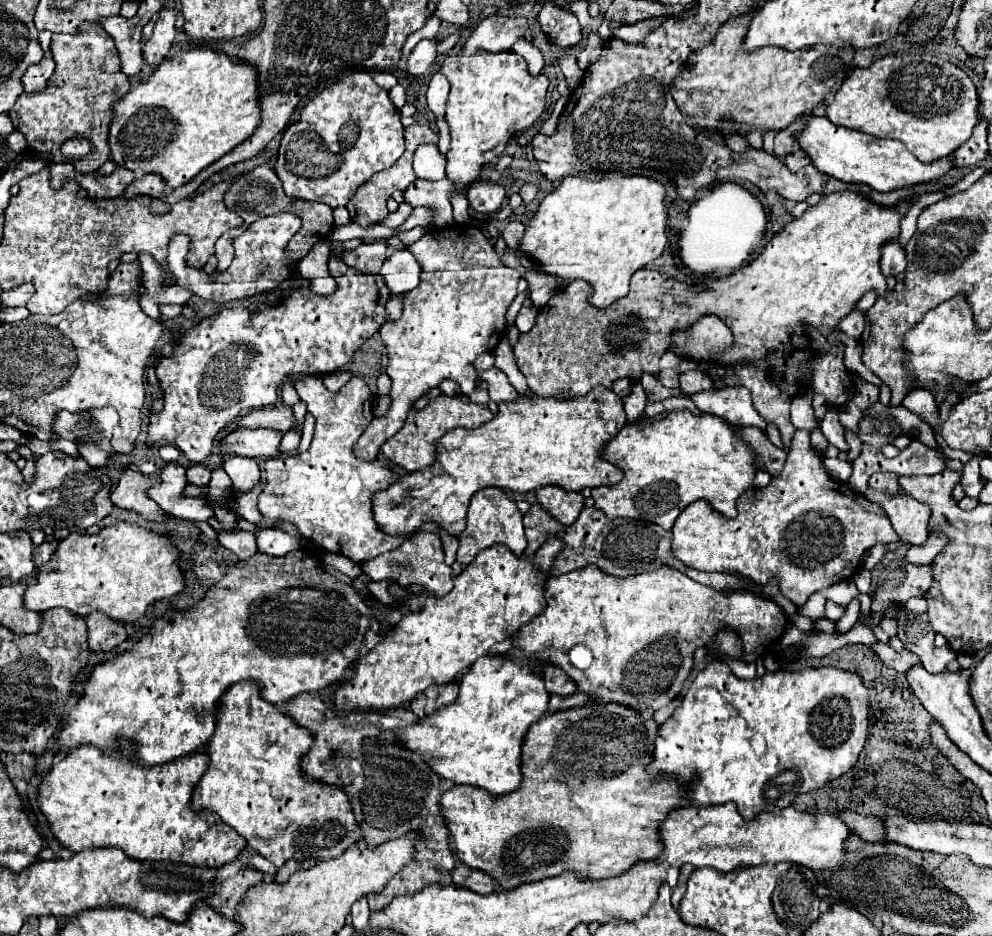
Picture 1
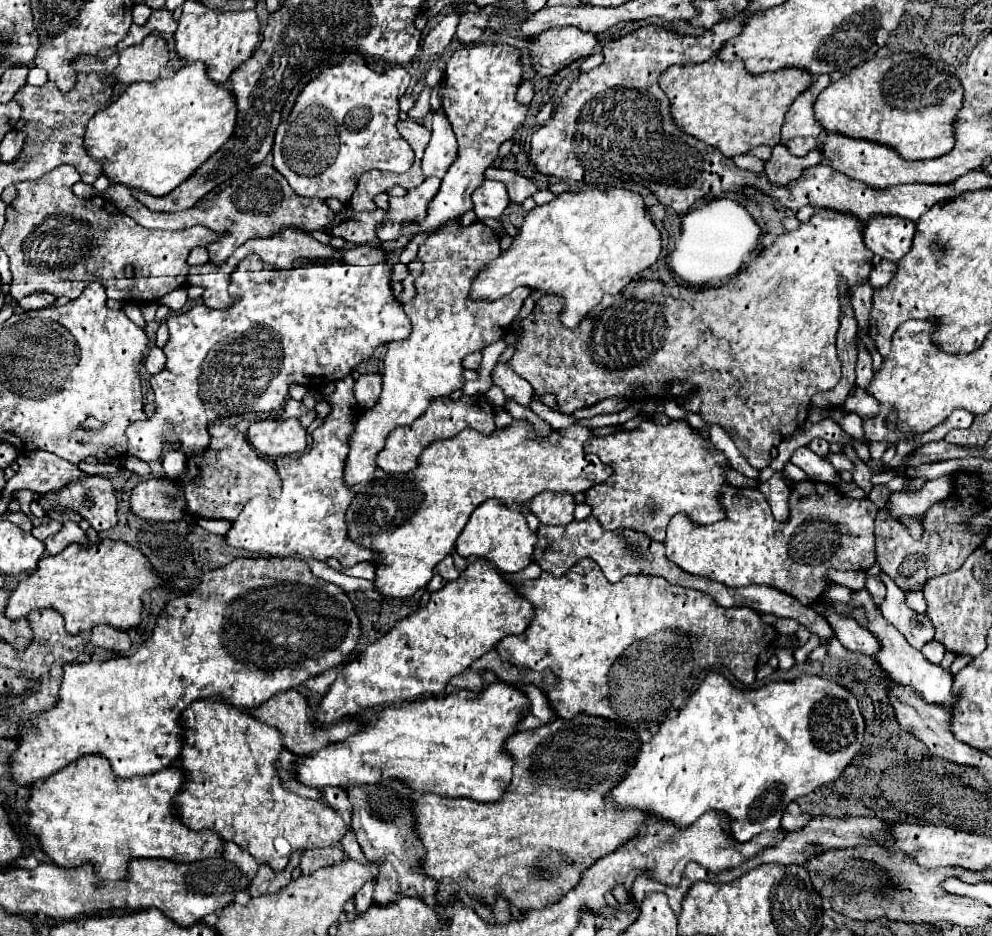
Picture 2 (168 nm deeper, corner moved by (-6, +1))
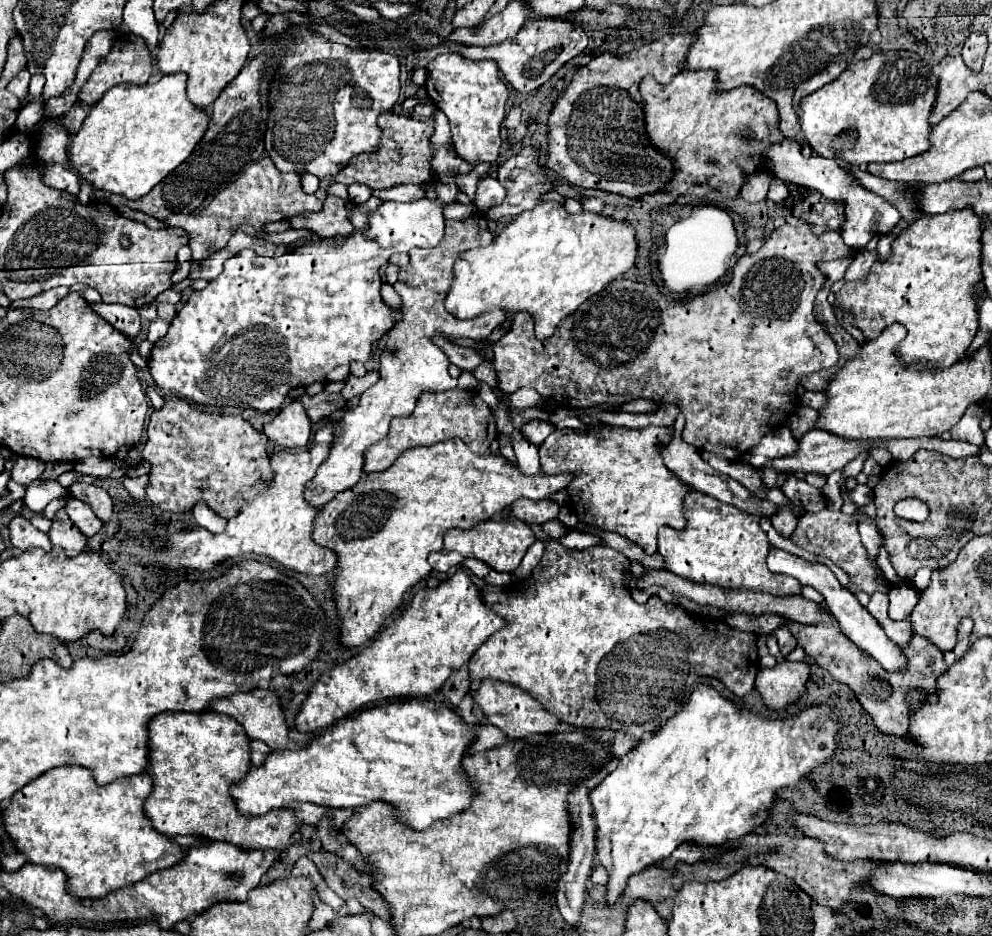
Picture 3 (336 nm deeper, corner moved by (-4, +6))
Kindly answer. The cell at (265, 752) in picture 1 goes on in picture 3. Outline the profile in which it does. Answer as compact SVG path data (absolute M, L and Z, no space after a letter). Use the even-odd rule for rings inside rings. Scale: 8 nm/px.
M177 711L177 713L161 713L161 715L157 715L157 717L153 717L151 719L151 723L149 723L149 747L153 747L153 751L149 753L149 767L147 767L147 773L149 775L153 775L153 783L155 783L155 787L153 787L153 793L149 795L149 799L145 801L145 813L149 815L149 819L151 819L151 823L153 823L153 827L157 829L157 831L161 831L161 833L165 833L165 835L205 835L205 837L209 837L209 839L213 839L213 841L227 841L227 843L233 843L233 845L237 845L237 847L245 847L245 849L275 849L275 851L285 851L287 847L291 847L293 845L293 833L303 825L303 823L299 823L299 819L297 819L297 813L295 813L295 809L275 809L275 811L269 811L269 813L265 813L265 815L243 815L239 809L237 809L237 803L235 803L235 799L231 797L231 787L233 785L237 785L245 775L247 775L247 771L249 771L249 767L251 767L251 739L247 737L247 733L245 733L245 729L241 727L241 723L237 723L233 717L229 717L229 715L223 715L223 713L213 713L213 711L203 711L203 713L187 713L187 711Z

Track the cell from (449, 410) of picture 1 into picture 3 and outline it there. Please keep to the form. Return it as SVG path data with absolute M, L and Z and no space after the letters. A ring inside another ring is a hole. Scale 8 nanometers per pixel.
M451 389L443 393L423 393L421 399L417 401L415 411L409 417L395 417L391 419L391 427L385 439L379 443L373 443L369 451L365 453L365 473L371 471L385 471L391 467L401 453L405 453L411 447L419 445L433 445L437 441L445 439L463 439L471 451L475 453L485 453L491 443L497 439L497 429L493 421L493 413L485 401L479 399L477 391L473 389Z

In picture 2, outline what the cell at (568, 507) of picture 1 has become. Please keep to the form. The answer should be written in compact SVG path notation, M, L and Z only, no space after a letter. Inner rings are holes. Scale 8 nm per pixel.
M541 492L529 504L529 510L539 518L541 524L547 526L563 526L573 522L575 502L571 494L555 494L555 492Z

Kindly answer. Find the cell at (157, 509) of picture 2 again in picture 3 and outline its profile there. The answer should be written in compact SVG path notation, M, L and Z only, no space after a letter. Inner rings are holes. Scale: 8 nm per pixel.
M141 475L141 477L125 477L125 479L123 479L125 489L129 491L129 495L131 495L135 501L145 499L145 497L139 497L139 489L145 491L147 483L149 483L149 477L147 477L147 475Z

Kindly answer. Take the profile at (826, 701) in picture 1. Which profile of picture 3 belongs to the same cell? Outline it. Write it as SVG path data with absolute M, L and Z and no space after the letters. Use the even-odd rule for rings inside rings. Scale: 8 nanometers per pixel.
M699 685L689 701L681 707L681 711L677 711L657 733L653 733L651 739L641 741L637 747L633 747L625 757L621 757L621 761L617 763L615 771L609 773L593 791L591 791L591 803L593 803L593 815L595 815L595 823L597 823L597 857L599 863L609 871L609 883L607 883L607 903L613 903L625 889L625 883L629 879L629 875L643 871L645 867L669 857L675 847L679 843L685 841L693 841L697 845L721 845L729 839L741 839L749 833L755 833L767 819L769 819L769 807L775 803L775 793L777 789L783 787L797 787L815 767L827 763L835 751L837 751L837 743L839 743L839 735L841 735L841 725L839 725L839 717L833 713L833 709L827 703L821 705L811 705L801 709L795 715L789 717L779 717L779 719L767 719L771 711L767 713L757 713L753 709L741 709L737 707L731 699L725 699L717 689L713 689L711 685Z

